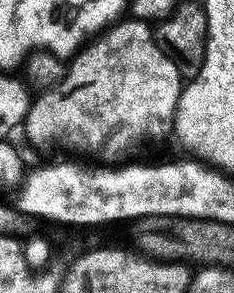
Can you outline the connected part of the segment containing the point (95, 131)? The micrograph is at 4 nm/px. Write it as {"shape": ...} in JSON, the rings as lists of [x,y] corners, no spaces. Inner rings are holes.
{"shape":[[[129,17],[106,27],[96,37],[90,38],[85,46],[68,60],[67,64],[66,75],[57,84],[42,90],[39,94],[41,96],[38,99],[36,96],[30,102],[29,112],[25,114],[23,132],[25,131],[26,137],[37,146],[41,147],[44,143],[53,143],[56,139],[69,138],[74,139],[77,143],[82,143],[85,147],[90,147],[93,151],[121,151],[128,143],[137,143],[140,139],[161,139],[165,134],[170,134],[173,131],[173,118],[177,112],[177,102],[181,96],[183,80],[173,58],[157,44],[154,28],[148,22]]]}

